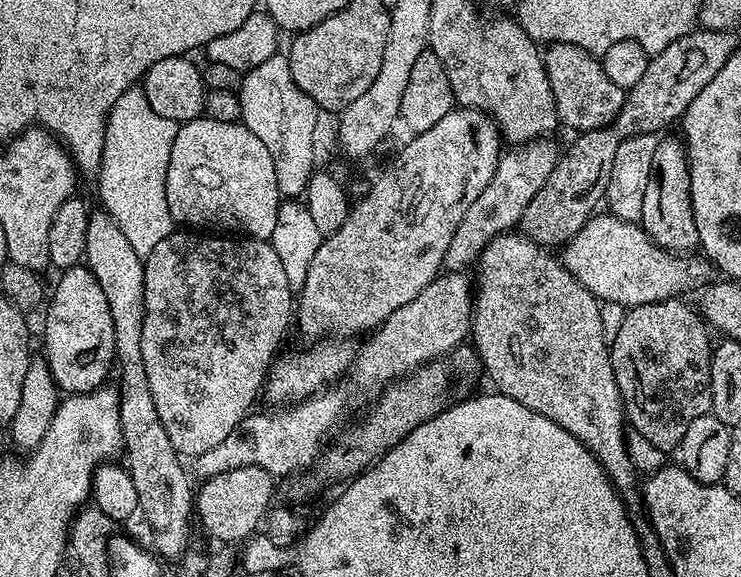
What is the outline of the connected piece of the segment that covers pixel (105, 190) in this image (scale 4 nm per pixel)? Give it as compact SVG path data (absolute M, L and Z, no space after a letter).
M140 86L127 88L118 98L118 102L114 102L108 115L102 162L98 173L100 200L104 203L101 205L103 211L109 212L114 222L118 222L130 246L134 246L134 254L145 258L151 254L154 246L158 246L158 242L162 242L162 238L166 238L174 231L170 206L166 206L166 174L170 166L170 150L174 146L177 127L176 121L162 118L162 114L153 110L148 101L148 95Z

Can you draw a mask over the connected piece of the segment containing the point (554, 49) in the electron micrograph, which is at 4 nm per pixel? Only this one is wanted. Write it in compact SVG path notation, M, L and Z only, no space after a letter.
M553 44L546 52L546 67L556 99L556 119L563 127L573 128L576 134L593 132L607 128L619 115L626 99L625 89L606 78L603 63L593 53L573 44Z

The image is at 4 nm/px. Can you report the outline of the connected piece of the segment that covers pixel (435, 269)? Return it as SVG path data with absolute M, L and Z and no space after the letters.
M453 107L452 112L446 114L446 118L442 118L442 122L430 126L430 130L415 133L411 139L412 141L401 150L400 157L393 162L392 168L386 169L376 181L371 181L366 198L355 201L351 205L351 212L341 228L336 233L321 239L318 251L310 261L310 270L306 274L304 287L299 289L298 303L294 308L295 323L297 325L300 323L300 330L304 335L316 336L312 338L348 338L344 336L356 336L359 332L368 334L384 324L386 318L390 318L390 314L394 314L394 310L398 310L400 306L406 306L406 302L418 298L418 294L422 294L422 290L426 290L426 286L430 286L430 282L441 275L446 252L450 247L454 232L459 228L462 218L465 217L474 200L482 194L486 186L491 184L496 167L499 166L502 159L500 127L492 117L476 108Z

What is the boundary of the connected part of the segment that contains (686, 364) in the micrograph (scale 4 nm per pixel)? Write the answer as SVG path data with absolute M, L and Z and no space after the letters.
M677 298L675 300L663 300L662 302L654 302L653 304L643 304L637 308L627 309L625 317L622 318L622 324L618 328L618 332L610 339L610 351L612 353L612 369L614 370L614 378L618 382L618 390L620 397L624 403L624 415L631 430L637 431L646 438L651 445L656 446L658 450L665 454L672 454L677 451L680 443L683 440L683 435L690 427L690 422L694 418L700 418L703 415L711 413L712 403L710 402L710 362L712 361L712 350L714 347L714 340L708 337L710 328L702 319L701 313L696 312L688 304L683 304L683 299Z

